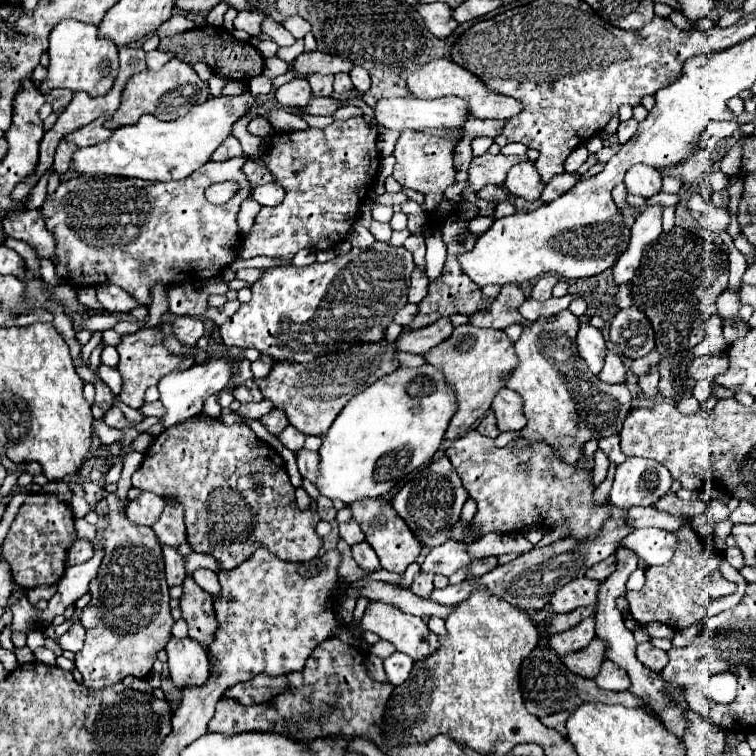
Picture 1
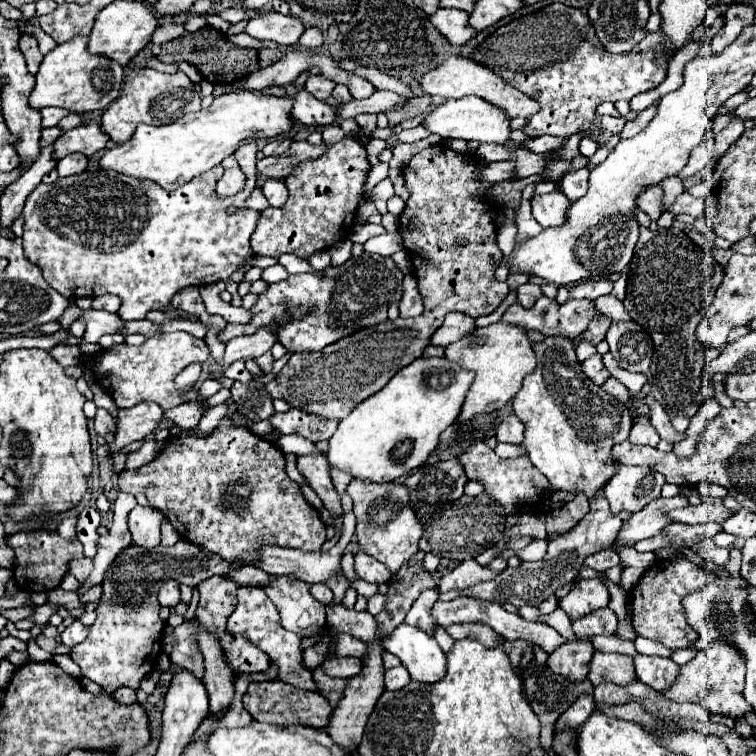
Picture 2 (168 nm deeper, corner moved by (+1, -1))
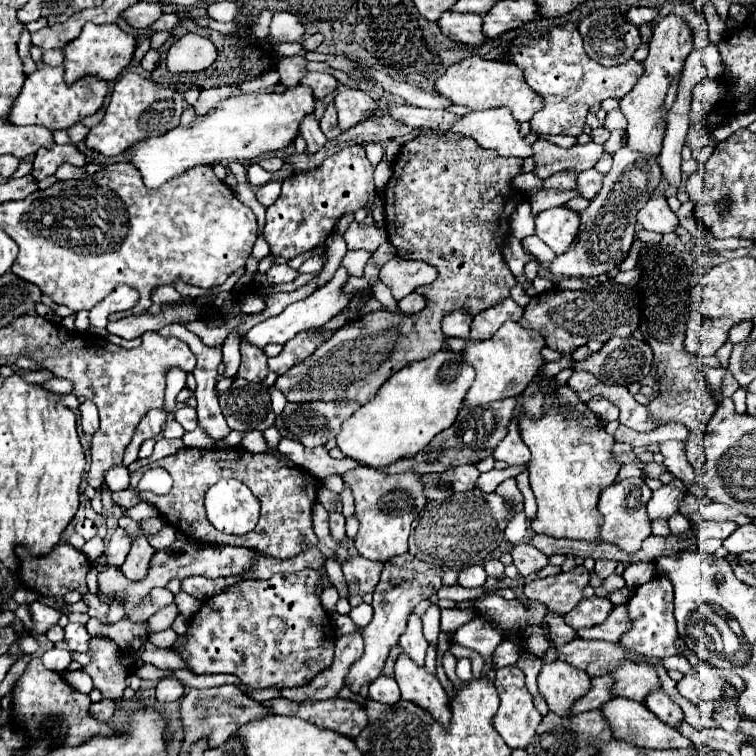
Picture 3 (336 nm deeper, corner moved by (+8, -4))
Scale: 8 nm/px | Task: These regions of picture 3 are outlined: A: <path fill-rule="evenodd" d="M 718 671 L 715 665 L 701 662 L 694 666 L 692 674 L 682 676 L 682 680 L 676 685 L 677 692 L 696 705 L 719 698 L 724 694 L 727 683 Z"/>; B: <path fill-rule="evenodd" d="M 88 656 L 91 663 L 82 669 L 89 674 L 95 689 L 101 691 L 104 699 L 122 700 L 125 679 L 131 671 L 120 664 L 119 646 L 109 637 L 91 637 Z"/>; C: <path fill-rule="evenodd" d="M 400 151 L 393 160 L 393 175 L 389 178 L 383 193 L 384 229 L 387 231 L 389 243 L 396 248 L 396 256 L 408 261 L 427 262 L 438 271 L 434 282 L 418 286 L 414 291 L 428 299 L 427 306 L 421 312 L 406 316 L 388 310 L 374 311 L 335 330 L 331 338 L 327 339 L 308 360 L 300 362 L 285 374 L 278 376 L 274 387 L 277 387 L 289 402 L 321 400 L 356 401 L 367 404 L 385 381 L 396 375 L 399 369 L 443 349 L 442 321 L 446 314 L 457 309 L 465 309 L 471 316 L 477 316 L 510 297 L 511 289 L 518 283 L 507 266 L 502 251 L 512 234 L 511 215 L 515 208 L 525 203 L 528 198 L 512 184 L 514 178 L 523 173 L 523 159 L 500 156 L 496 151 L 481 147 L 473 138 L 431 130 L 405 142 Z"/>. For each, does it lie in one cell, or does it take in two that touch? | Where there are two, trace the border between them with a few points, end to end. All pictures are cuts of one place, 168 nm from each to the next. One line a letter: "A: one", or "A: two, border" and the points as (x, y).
A: one
B: one
C: one

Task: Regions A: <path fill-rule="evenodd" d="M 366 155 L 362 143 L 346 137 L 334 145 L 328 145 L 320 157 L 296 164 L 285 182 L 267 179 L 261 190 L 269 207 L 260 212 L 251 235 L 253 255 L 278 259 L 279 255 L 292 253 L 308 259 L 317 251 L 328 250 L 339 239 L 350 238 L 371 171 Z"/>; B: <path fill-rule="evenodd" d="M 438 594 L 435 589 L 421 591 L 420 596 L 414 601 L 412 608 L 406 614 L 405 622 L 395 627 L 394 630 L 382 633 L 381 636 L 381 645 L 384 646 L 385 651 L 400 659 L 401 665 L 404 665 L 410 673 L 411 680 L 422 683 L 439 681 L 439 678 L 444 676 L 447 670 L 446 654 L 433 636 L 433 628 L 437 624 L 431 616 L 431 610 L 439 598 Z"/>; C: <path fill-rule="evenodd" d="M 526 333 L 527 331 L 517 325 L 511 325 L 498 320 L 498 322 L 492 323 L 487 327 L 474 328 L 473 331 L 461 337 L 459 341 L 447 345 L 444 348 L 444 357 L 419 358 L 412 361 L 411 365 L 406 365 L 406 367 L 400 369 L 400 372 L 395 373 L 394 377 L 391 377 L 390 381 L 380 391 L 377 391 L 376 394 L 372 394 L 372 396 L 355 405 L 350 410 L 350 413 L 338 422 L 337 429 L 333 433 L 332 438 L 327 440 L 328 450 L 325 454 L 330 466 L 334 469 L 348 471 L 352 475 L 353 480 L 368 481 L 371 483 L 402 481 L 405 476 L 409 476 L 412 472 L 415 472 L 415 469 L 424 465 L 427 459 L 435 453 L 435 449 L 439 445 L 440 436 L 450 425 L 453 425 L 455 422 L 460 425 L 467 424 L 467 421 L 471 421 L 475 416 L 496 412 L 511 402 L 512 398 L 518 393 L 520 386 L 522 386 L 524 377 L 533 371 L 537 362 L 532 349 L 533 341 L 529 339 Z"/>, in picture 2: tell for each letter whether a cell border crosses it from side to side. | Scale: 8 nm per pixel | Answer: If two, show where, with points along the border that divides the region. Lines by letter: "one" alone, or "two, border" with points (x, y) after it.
A: two, border (285, 182), (287, 190), (285, 203), (276, 207), (269, 206)
B: two, border (405, 621), (407, 624), (418, 626), (432, 636)
C: two, border (444, 357), (470, 370), (474, 374), (461, 404), (456, 418), (457, 421)

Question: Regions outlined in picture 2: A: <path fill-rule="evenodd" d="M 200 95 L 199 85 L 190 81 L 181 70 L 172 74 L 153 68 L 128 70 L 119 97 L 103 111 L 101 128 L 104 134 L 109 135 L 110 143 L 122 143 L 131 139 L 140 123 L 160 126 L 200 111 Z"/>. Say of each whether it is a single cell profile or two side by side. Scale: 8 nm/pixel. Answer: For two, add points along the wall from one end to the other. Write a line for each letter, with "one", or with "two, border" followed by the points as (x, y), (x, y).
A: one

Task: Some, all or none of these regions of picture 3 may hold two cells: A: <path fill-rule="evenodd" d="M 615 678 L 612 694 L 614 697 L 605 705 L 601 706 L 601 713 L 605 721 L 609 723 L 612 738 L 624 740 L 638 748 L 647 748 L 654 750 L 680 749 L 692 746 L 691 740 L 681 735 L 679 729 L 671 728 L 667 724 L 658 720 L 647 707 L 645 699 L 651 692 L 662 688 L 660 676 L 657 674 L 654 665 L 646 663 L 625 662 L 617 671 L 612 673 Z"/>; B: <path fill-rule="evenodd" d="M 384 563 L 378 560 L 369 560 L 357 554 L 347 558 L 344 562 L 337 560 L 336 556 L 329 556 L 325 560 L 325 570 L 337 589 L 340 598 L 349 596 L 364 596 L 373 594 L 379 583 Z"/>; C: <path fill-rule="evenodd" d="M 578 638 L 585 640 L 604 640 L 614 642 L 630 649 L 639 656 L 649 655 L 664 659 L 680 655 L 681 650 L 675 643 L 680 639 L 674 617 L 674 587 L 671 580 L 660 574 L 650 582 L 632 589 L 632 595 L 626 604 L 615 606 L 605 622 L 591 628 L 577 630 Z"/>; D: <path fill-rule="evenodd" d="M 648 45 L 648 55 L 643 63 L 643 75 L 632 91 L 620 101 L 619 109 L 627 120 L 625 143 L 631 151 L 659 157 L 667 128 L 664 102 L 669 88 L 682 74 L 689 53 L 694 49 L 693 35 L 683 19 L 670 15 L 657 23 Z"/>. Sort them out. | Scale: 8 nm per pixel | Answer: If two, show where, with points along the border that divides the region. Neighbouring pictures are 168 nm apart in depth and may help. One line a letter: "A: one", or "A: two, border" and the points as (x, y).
A: two, border (614, 696), (620, 695), (643, 703)
B: two, border (342, 563), (343, 579), (350, 595)
C: two, border (626, 602), (631, 625), (618, 640), (618, 643)
D: one

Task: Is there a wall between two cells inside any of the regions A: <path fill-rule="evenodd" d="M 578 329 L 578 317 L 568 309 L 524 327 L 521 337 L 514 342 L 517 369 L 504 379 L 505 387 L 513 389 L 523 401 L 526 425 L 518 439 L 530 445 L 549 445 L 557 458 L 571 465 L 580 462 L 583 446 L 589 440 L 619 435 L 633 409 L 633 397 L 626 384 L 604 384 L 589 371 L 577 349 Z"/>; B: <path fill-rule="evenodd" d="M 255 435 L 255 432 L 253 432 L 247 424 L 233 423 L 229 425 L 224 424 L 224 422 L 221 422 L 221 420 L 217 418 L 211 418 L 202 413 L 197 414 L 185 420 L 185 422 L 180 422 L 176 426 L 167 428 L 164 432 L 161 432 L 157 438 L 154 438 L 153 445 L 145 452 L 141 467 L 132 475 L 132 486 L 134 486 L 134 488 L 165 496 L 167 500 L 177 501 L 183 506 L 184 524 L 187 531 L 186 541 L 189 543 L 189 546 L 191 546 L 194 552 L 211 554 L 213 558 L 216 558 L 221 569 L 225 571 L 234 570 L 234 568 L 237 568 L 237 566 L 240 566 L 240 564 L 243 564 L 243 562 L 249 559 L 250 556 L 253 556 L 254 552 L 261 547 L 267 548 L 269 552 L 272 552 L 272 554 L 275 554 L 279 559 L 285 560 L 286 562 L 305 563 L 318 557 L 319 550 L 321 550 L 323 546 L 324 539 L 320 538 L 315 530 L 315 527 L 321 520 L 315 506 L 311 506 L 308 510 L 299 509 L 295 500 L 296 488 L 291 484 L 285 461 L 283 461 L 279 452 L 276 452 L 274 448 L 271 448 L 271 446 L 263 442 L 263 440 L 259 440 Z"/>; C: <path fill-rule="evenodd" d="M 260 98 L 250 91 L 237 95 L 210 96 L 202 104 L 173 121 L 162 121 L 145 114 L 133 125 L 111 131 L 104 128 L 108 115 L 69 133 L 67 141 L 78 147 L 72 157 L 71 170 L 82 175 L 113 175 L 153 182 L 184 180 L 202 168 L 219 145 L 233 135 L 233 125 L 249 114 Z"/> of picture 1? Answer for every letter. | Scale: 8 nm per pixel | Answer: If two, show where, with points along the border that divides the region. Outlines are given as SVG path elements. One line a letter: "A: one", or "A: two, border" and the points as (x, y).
A: one
B: one
C: two, border (112, 131), (103, 141), (78, 148)

